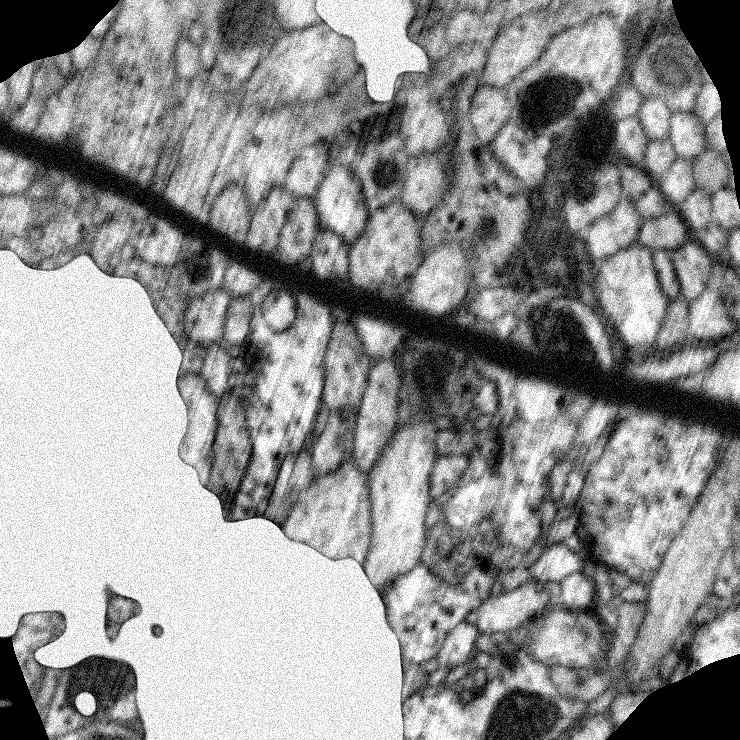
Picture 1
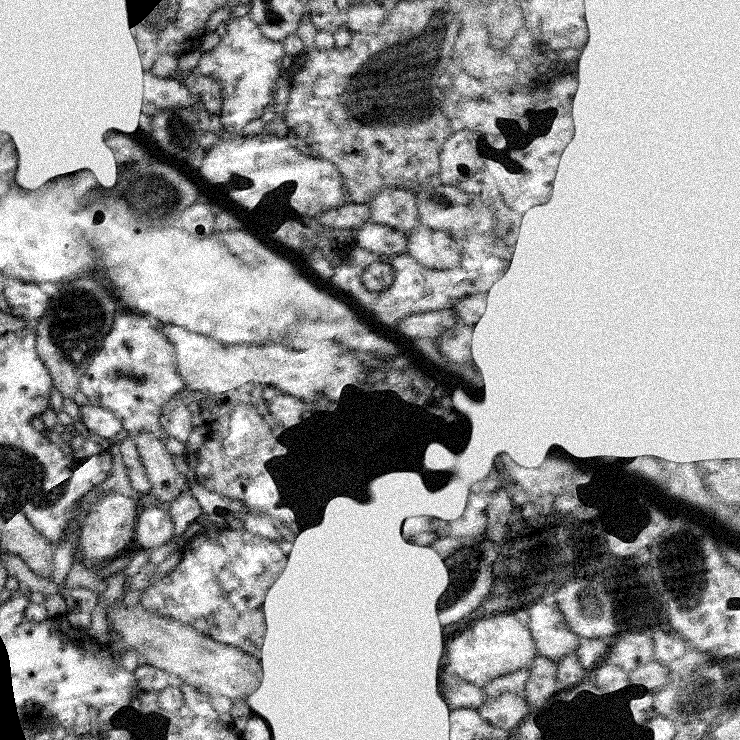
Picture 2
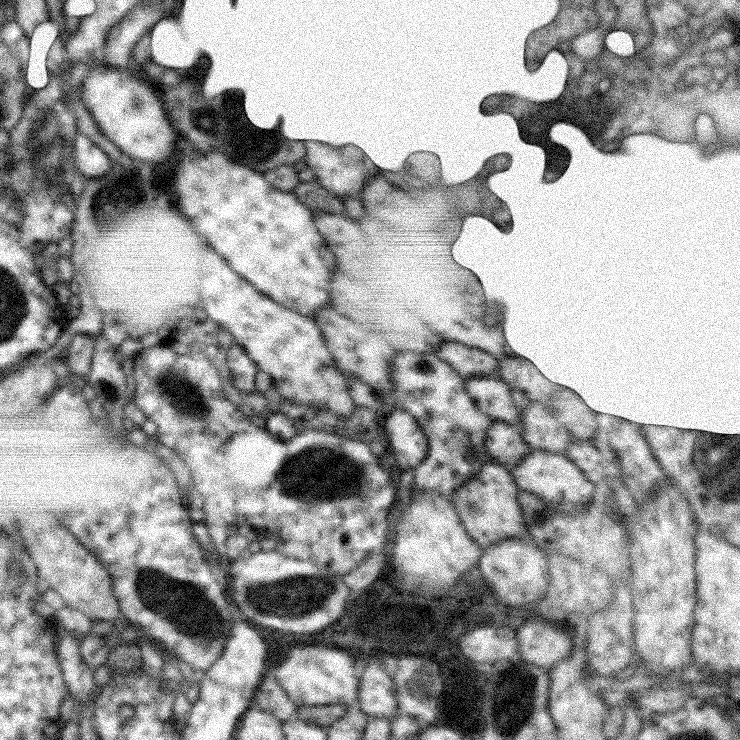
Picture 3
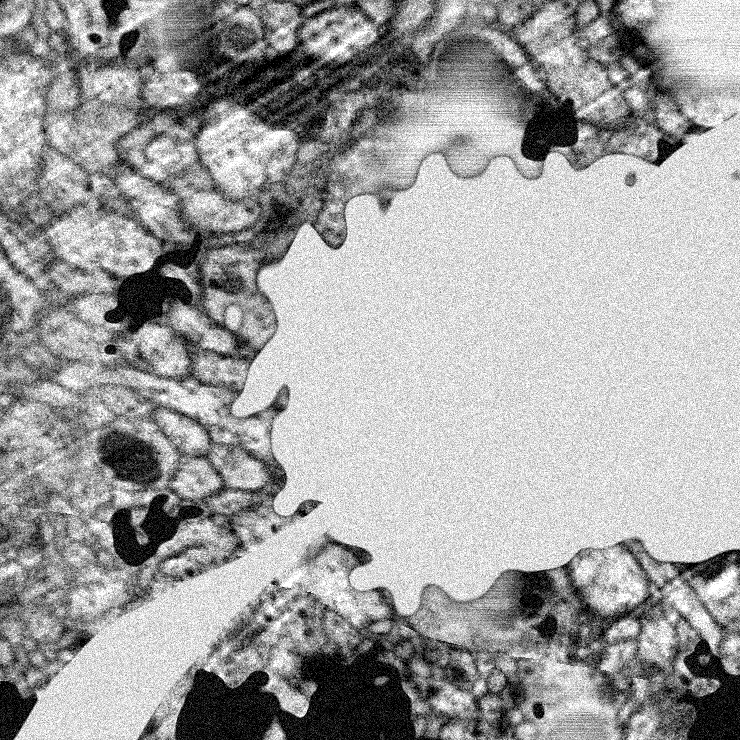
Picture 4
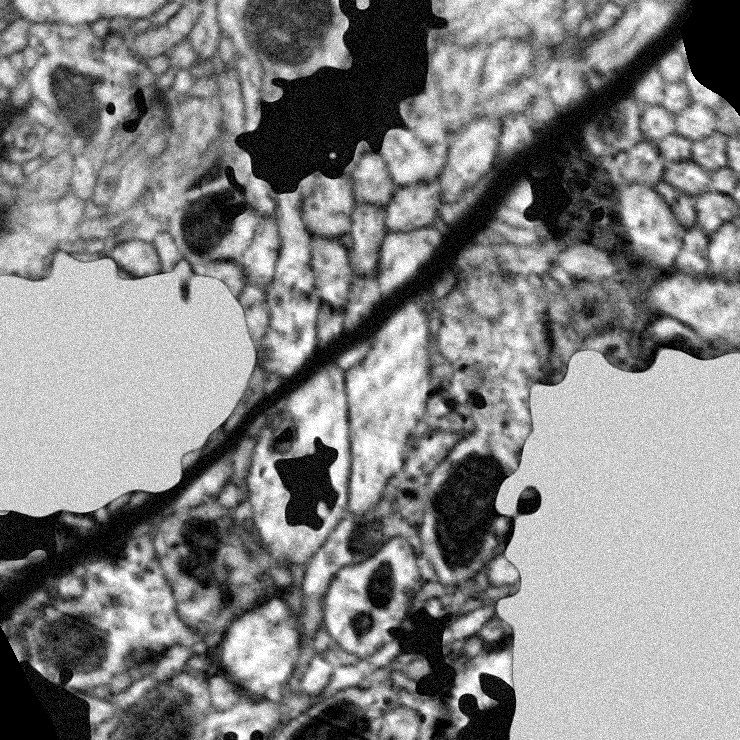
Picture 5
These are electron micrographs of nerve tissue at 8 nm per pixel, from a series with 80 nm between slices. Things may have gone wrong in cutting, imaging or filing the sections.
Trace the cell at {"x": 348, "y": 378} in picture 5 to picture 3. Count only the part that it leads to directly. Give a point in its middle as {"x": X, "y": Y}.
{"x": 287, "y": 345}

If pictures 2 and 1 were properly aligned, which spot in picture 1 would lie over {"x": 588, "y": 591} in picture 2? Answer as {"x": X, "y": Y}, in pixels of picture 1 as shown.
{"x": 577, "y": 189}

